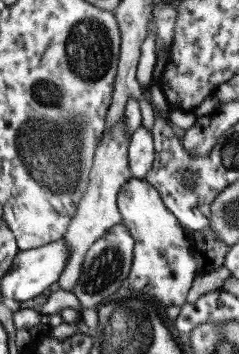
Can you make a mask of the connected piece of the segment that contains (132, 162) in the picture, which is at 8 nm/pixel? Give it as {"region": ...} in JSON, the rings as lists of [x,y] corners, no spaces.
{"region":[[[140,125],[130,135],[127,147],[127,167],[130,176],[142,179],[150,169],[155,159],[152,133]]]}

